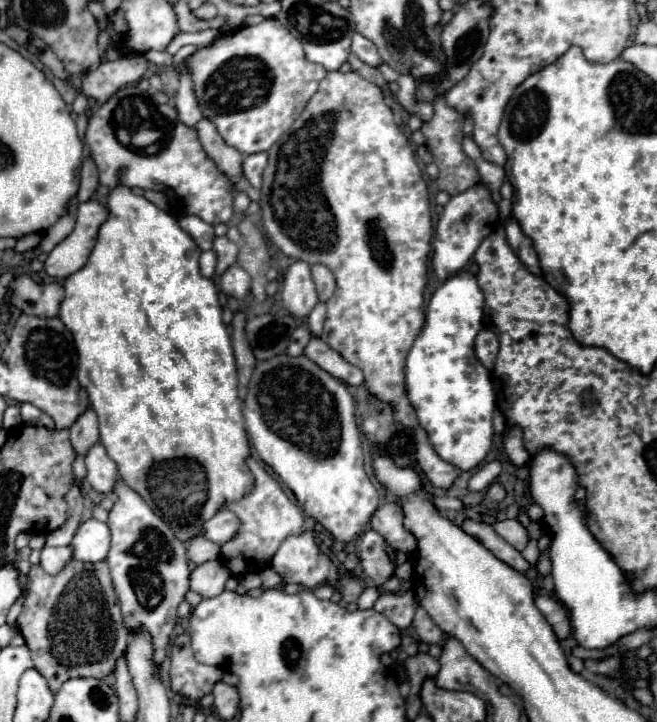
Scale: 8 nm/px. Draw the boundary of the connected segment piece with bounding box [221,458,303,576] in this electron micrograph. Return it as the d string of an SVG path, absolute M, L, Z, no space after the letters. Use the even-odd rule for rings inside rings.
M249 458L247 466L251 468L251 472L255 476L255 490L251 494L247 494L243 500L227 506L229 510L233 510L241 518L241 530L231 542L221 546L223 548L221 554L223 554L231 574L237 574L237 576L263 570L267 566L269 558L273 558L273 554L277 552L277 546L289 534L301 534L303 532L301 530L303 512L299 510L299 506L295 502L291 502L287 498L287 494L279 486L279 482L255 458Z

